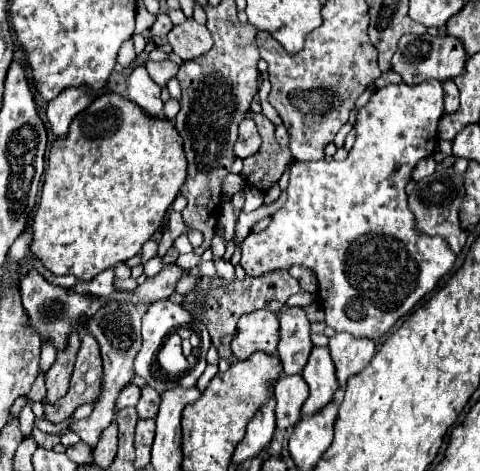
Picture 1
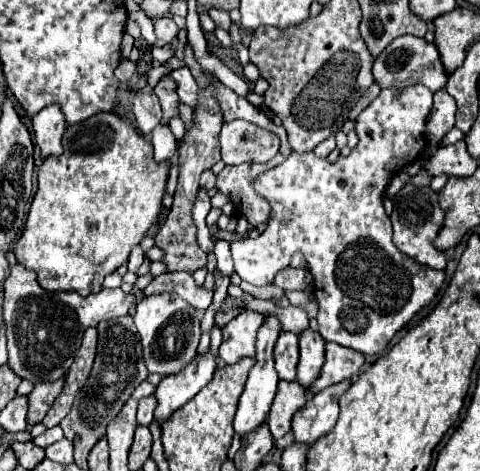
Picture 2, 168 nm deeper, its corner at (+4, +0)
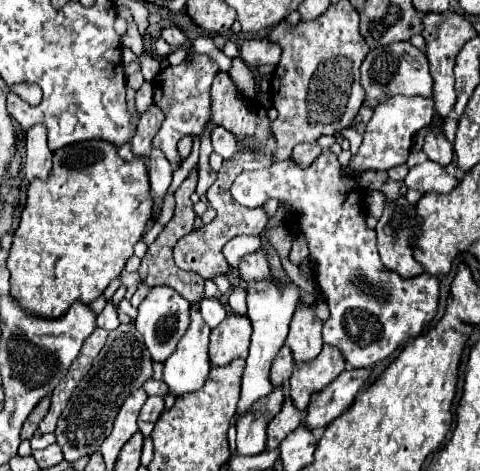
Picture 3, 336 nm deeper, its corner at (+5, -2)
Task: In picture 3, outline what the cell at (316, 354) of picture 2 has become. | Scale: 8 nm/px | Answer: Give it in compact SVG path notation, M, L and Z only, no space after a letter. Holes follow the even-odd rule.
M303 304L295 310L287 336L287 346L291 348L295 362L309 362L319 356L323 346L321 328L323 320L315 316L311 304Z

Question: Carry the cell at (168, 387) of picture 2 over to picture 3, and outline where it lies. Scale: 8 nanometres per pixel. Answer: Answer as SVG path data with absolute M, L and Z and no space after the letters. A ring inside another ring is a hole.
M191 306L191 326L187 328L187 332L183 334L183 338L179 340L175 352L165 360L165 368L163 368L163 382L169 386L169 392L175 396L183 396L187 392L195 392L199 390L209 374L209 356L207 356L207 348L209 348L209 332L211 328L205 324L205 320L201 318L201 312L197 308Z

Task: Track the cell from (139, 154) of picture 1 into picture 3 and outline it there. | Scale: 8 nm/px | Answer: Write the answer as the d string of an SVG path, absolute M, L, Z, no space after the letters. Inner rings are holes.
M91 140L91 142L81 142L81 144L73 144L67 146L63 150L57 150L53 154L53 168L47 176L47 180L33 180L27 188L27 202L25 208L21 212L21 220L17 230L13 232L13 244L9 250L9 258L7 258L7 268L11 272L11 296L17 300L17 304L21 304L21 308L33 316L39 318L61 318L67 308L73 302L83 302L83 304L91 304L95 298L99 298L103 294L103 290L109 286L111 280L115 280L121 270L125 268L125 262L133 256L133 246L141 240L145 226L151 218L151 210L153 210L153 198L149 192L149 176L147 176L147 168L145 162L141 158L133 158L131 162L123 162L117 156L117 148L113 144L105 144L101 140Z

